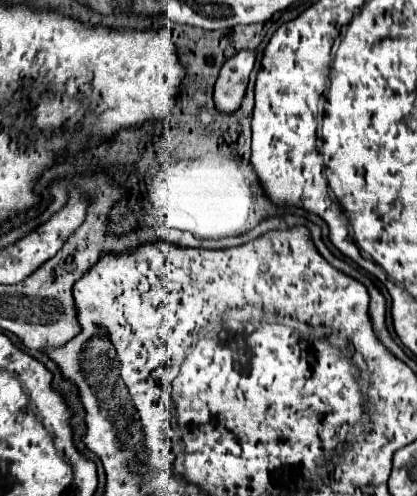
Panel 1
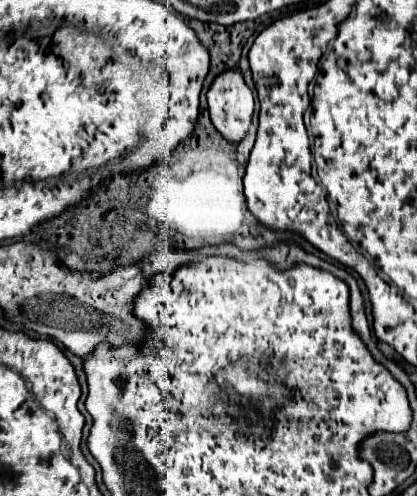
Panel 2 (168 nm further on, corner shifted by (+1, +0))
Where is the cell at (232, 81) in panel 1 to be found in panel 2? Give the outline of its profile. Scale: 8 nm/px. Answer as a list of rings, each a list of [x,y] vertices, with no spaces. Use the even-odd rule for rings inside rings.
[[[237,69],[221,73],[207,91],[207,101],[215,129],[229,143],[239,143],[249,131],[255,105],[241,73]]]

